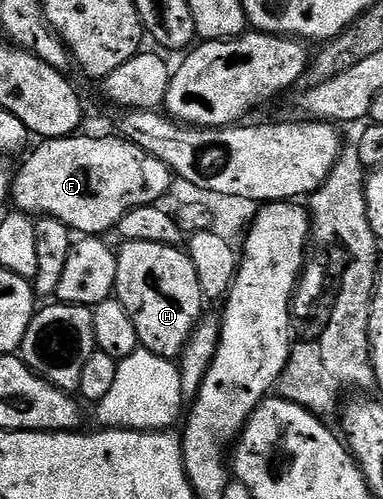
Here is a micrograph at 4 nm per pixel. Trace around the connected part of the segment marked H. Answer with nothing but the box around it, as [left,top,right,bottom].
[114,241,204,359]

